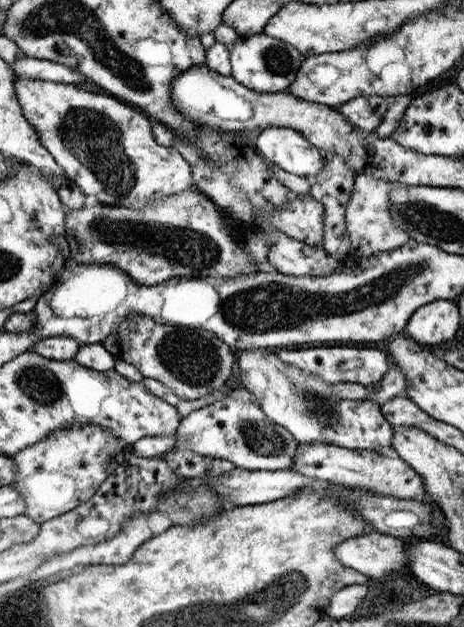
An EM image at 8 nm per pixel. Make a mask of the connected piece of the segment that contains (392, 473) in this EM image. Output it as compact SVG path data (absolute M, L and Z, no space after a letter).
M323 443L301 444L293 459L290 469L301 475L361 489L378 496L419 500L438 507L438 503L426 492L423 478L401 458L394 459L371 450L345 449Z

